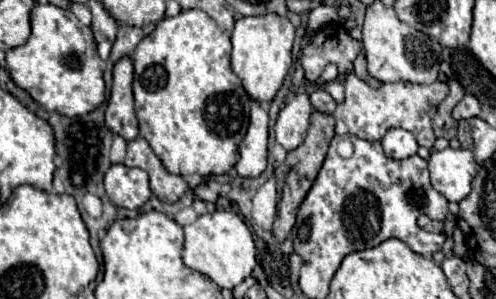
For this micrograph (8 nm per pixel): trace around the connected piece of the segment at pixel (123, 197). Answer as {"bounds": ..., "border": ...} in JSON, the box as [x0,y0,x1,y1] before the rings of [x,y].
{"bounds":[105,164,149,210],"border":[[[111,164],[105,172],[105,192],[117,208],[137,210],[149,198],[149,178],[141,168],[127,168],[125,164]]]}

